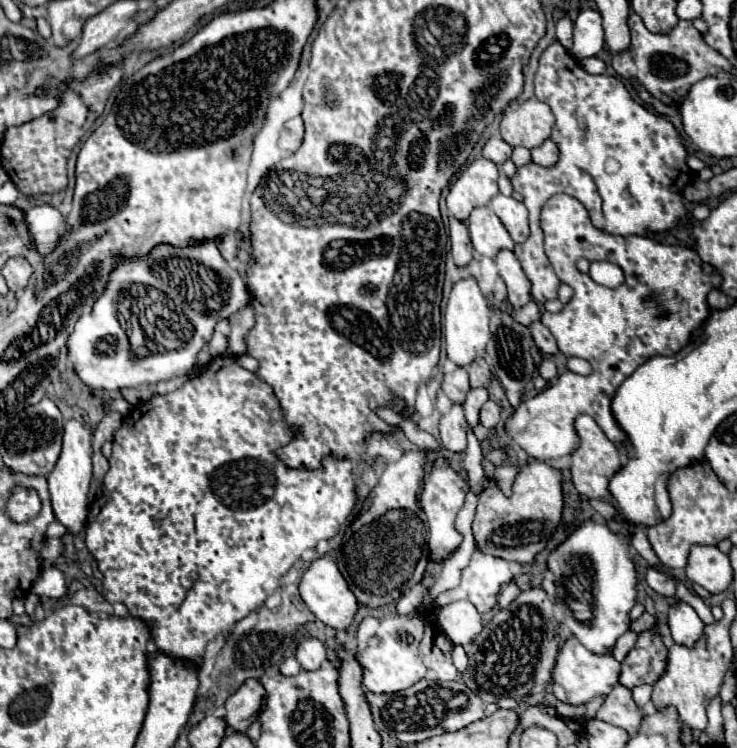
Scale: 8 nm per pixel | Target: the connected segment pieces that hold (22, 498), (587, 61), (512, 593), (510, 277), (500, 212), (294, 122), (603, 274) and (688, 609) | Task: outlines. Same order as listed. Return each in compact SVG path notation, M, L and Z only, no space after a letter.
M17 488L7 504L7 512L15 522L31 520L33 516L39 514L39 510L41 510L41 500L37 492L25 488Z
M599 56L593 58L583 58L581 66L589 72L589 74L603 74L605 72L605 62Z
M511 582L511 584L509 584L509 586L507 586L507 588L505 588L505 590L499 594L497 606L503 610L503 608L505 608L505 606L509 606L509 604L511 604L511 602L513 602L513 600L519 596L519 594L521 594L521 590L519 590L519 588L517 588L517 586Z
M499 250L499 254L495 256L495 264L499 270L499 276L505 280L507 284L507 292L509 292L509 302L513 304L513 308L521 308L531 300L529 294L529 280L517 260L517 256L511 250Z
M497 194L491 202L489 208L501 218L503 226L507 228L507 232L511 234L515 244L525 242L525 238L529 238L529 224L527 224L527 208L523 206L523 202L517 202L511 196L503 196Z
M297 116L285 122L279 136L279 148L287 152L295 152L301 146L301 142L303 142L303 120L301 116Z
M593 262L589 276L601 284L601 286L609 286L609 288L617 288L623 282L623 274L619 270L619 274L615 274L615 266L611 262Z
M679 602L669 610L669 628L677 644L693 646L703 634L705 624L693 606L689 606L687 602Z

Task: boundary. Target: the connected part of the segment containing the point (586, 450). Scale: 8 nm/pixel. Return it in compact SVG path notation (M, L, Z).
M587 414L577 416L575 430L579 434L579 446L571 454L571 458L573 458L573 462L571 462L571 480L573 480L579 494L583 494L587 498L605 498L605 496L609 496L607 482L621 468L617 446L603 434L603 430L597 426L597 422Z

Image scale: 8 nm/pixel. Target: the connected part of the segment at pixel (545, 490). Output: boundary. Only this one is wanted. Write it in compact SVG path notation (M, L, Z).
M531 460L521 467L511 488L511 496L505 496L499 486L491 486L481 492L477 514L473 520L475 548L507 562L531 564L535 554L541 552L561 522L563 494L561 472L545 462Z

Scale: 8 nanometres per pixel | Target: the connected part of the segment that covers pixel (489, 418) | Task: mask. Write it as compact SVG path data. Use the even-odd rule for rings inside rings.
M487 400L481 408L481 424L485 428L495 428L499 420L501 420L501 408L493 400Z

